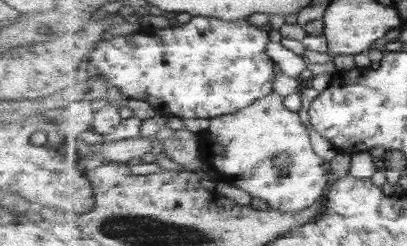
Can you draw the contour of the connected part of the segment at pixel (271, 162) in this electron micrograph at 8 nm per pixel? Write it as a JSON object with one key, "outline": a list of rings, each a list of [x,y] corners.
{"outline":[[[272,95],[255,102],[239,112],[210,119],[206,131],[197,134],[203,161],[220,173],[223,180],[247,191],[253,198],[265,200],[272,209],[290,214],[310,208],[316,201],[323,200],[330,186],[329,161],[315,153],[311,145],[311,129],[299,113],[287,109],[283,97]]]}

